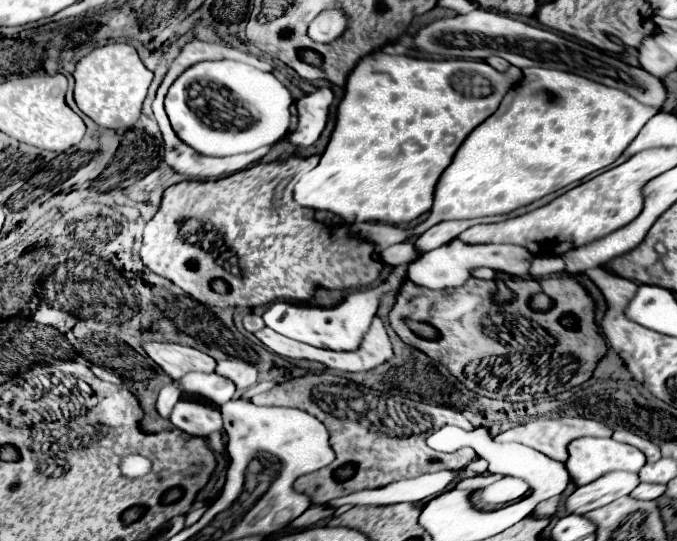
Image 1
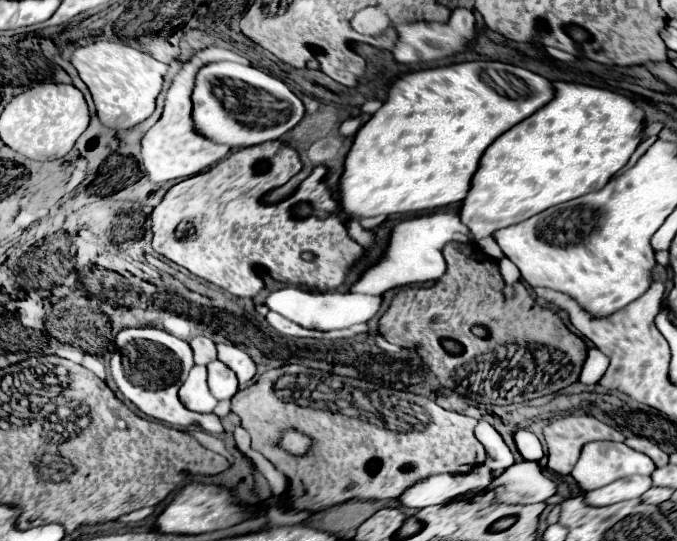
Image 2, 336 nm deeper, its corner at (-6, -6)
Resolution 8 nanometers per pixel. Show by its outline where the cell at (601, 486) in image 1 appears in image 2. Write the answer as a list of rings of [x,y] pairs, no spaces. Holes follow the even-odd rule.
[[[628,476],[622,480],[616,480],[608,486],[602,486],[598,490],[586,492],[584,502],[590,506],[606,506],[606,504],[616,504],[632,498],[640,498],[646,490],[652,488],[652,478],[650,476]]]

